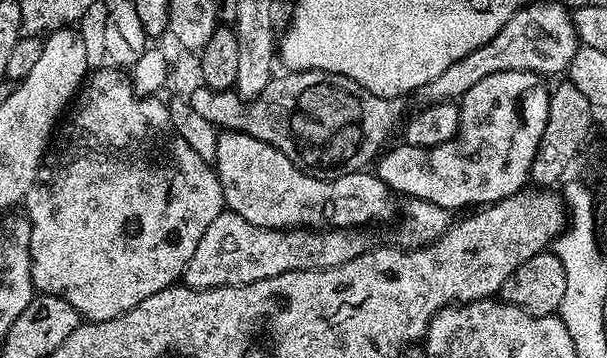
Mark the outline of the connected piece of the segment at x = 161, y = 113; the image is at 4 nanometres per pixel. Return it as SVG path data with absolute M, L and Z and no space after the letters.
M110 65L95 70L65 112L45 153L41 174L26 193L24 214L32 229L30 272L35 288L68 301L91 323L120 317L144 297L175 286L192 261L204 229L224 209L217 174L180 137L170 120L169 106L158 99L140 97L125 70Z

